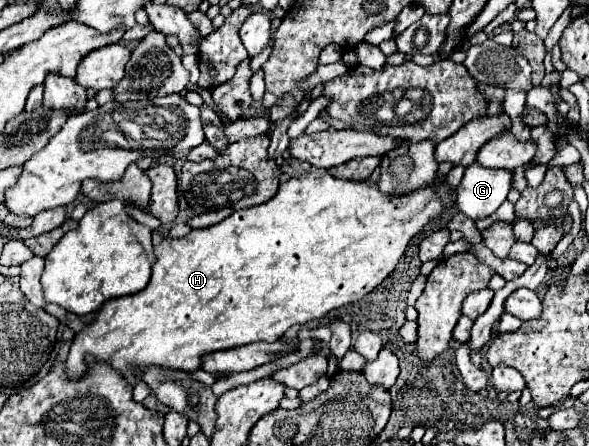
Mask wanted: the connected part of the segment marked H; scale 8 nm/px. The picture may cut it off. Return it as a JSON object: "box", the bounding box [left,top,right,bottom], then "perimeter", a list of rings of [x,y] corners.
{"box":[65,167,443,381],"perimeter":[[[311,167],[311,171],[307,171],[307,175],[301,177],[293,177],[287,183],[281,183],[277,195],[273,199],[269,199],[263,205],[255,205],[251,209],[243,209],[243,211],[235,211],[233,215],[229,215],[227,219],[223,219],[221,223],[207,227],[207,229],[193,229],[187,237],[181,239],[171,239],[165,237],[157,247],[155,247],[155,265],[153,265],[153,275],[151,281],[147,283],[147,287],[143,291],[139,291],[137,295],[127,295],[127,297],[119,297],[119,299],[111,299],[107,303],[103,303],[99,307],[99,311],[95,313],[95,319],[87,323],[87,327],[83,327],[79,333],[75,333],[73,341],[71,341],[71,349],[69,355],[65,359],[65,375],[75,381],[75,379],[83,379],[89,371],[87,365],[87,357],[95,357],[97,361],[103,361],[107,365],[111,365],[115,371],[119,371],[127,381],[139,381],[145,373],[145,369],[149,367],[163,367],[163,369],[181,369],[185,373],[193,373],[197,369],[201,369],[203,365],[203,357],[215,351],[223,351],[223,349],[233,349],[239,345],[249,345],[249,343],[257,343],[257,341],[265,341],[265,343],[273,343],[277,341],[291,325],[295,323],[309,323],[315,319],[323,319],[327,317],[331,311],[347,305],[347,303],[355,303],[359,299],[363,299],[369,291],[373,291],[397,265],[399,257],[405,253],[409,241],[433,219],[443,211],[443,205],[439,203],[439,199],[433,195],[433,187],[439,185],[439,179],[435,179],[435,183],[427,189],[415,191],[411,193],[411,197],[389,197],[385,193],[381,193],[377,189],[377,185],[369,185],[367,181],[363,183],[351,183],[351,181],[343,181],[343,179],[335,179],[329,175],[327,169],[317,169]]]}

